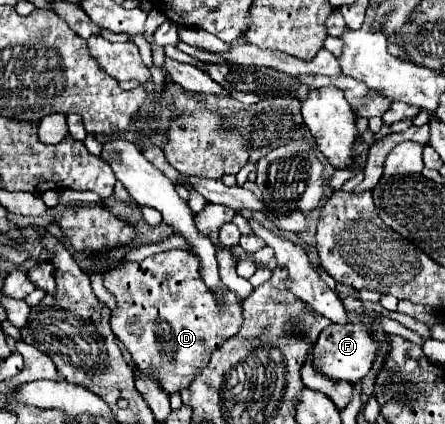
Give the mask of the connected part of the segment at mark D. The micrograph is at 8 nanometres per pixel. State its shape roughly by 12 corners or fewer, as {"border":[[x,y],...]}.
{"border":[[167,250],[103,276],[111,330],[167,394],[237,334],[199,258]]}

